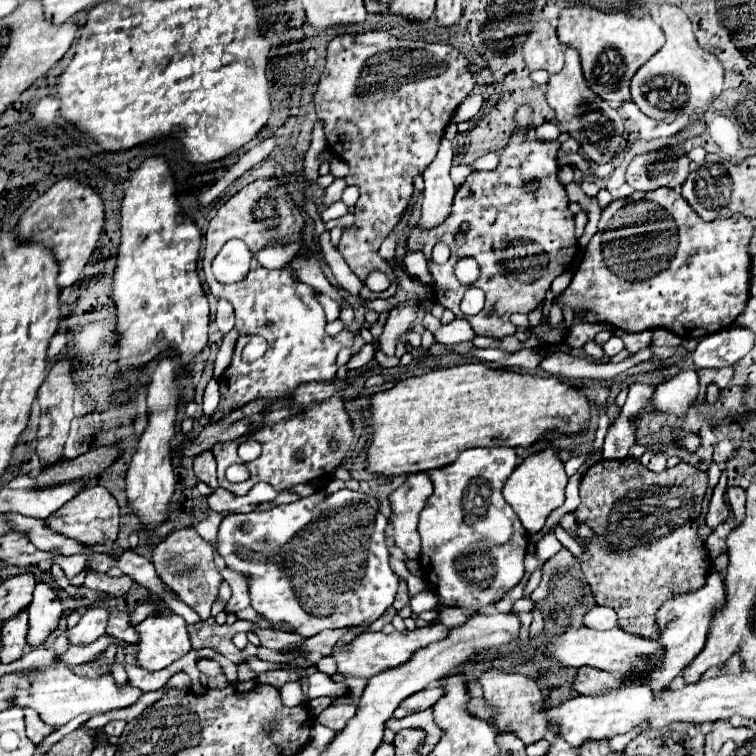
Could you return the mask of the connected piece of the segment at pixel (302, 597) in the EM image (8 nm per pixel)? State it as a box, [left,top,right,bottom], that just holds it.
[217,490,399,636]

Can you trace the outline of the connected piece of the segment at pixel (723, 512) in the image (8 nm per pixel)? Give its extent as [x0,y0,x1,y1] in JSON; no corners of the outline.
[707,468,729,528]

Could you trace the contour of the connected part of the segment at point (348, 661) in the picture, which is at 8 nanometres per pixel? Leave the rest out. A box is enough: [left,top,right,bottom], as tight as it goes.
[331,622,447,678]

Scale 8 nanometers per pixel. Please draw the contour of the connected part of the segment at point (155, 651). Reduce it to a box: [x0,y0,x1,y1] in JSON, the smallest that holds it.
[137,612,191,670]

